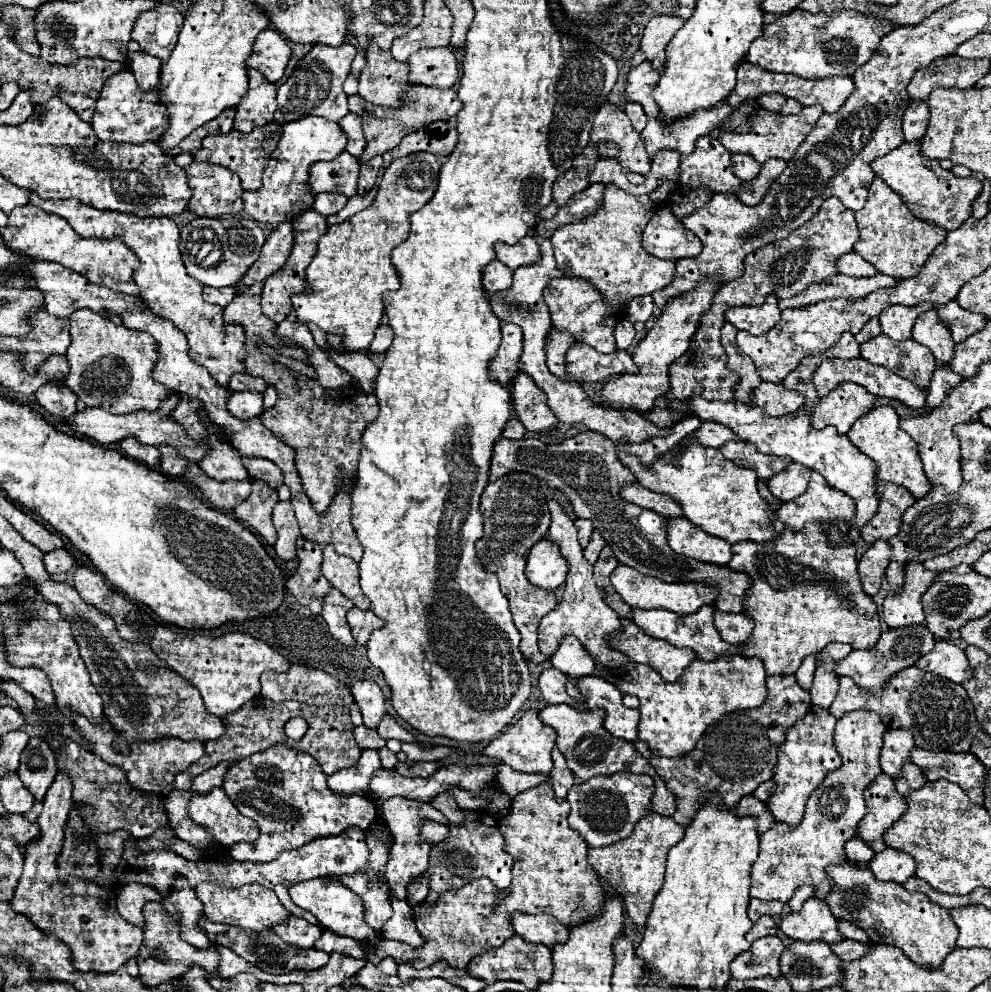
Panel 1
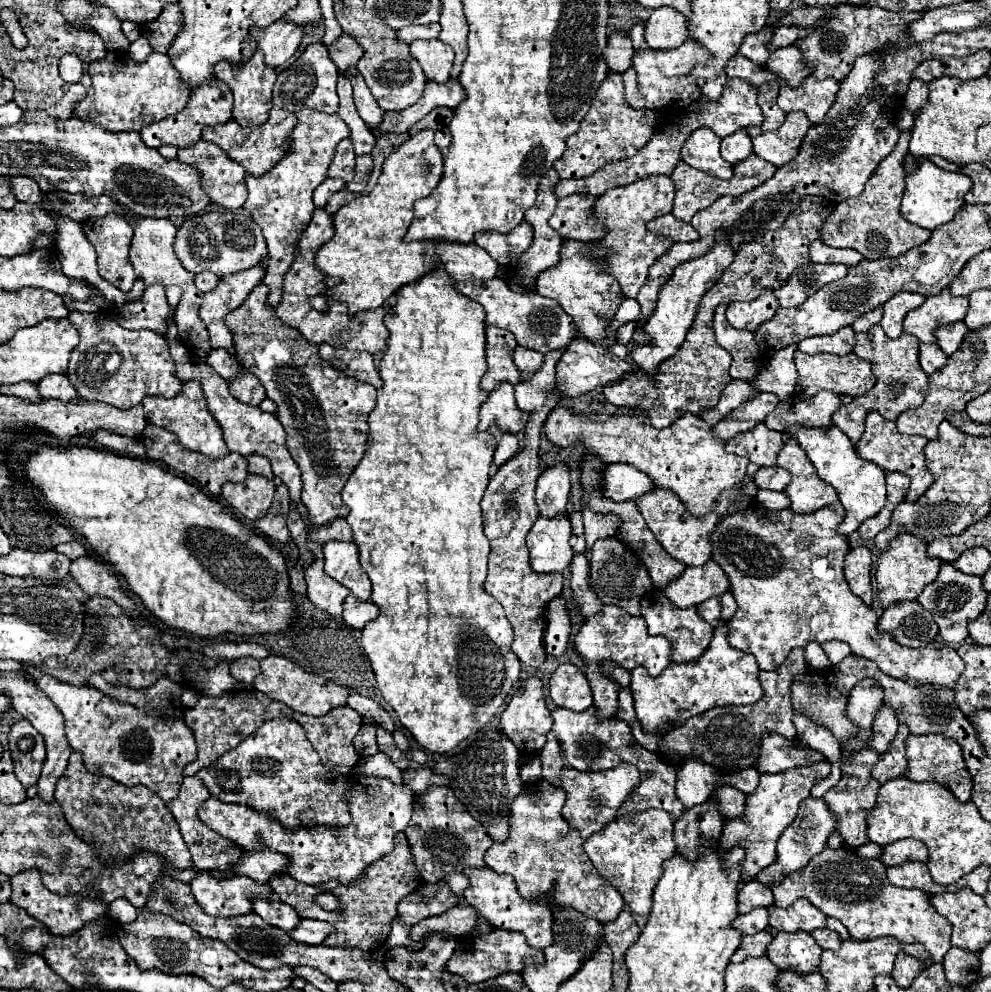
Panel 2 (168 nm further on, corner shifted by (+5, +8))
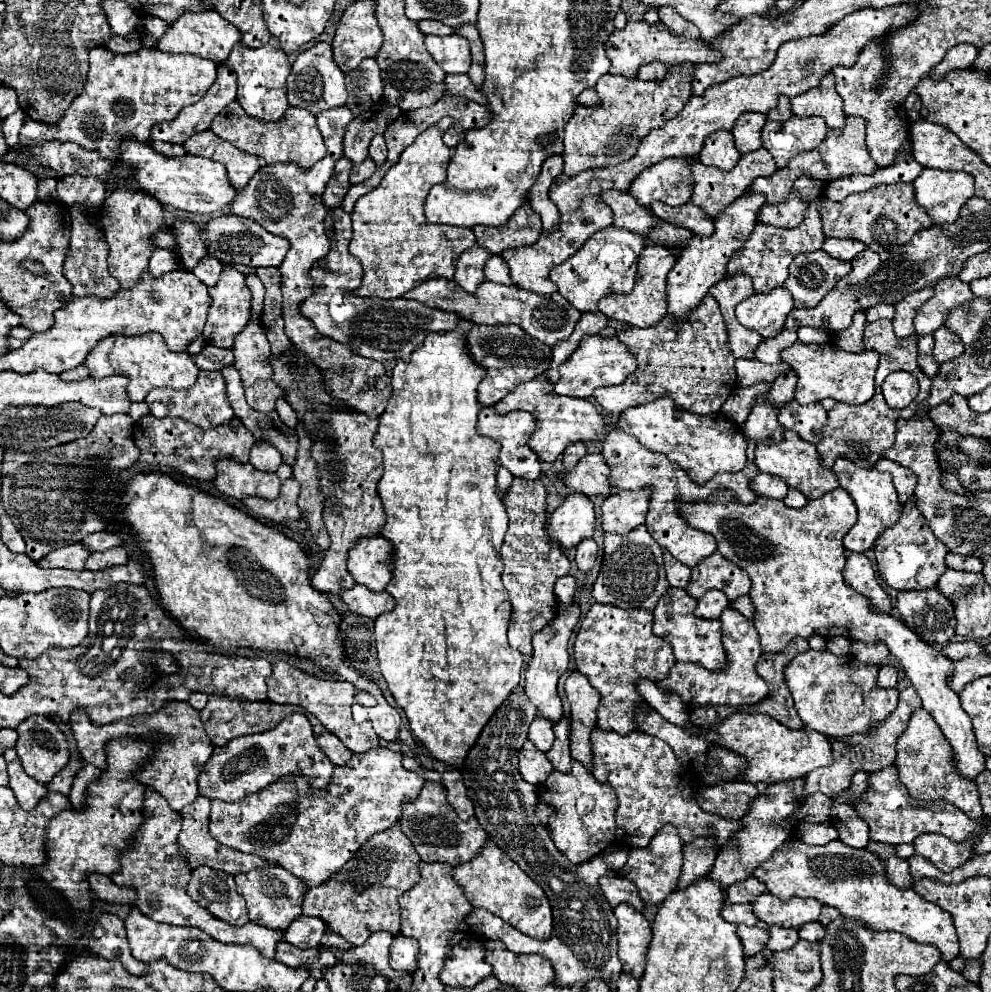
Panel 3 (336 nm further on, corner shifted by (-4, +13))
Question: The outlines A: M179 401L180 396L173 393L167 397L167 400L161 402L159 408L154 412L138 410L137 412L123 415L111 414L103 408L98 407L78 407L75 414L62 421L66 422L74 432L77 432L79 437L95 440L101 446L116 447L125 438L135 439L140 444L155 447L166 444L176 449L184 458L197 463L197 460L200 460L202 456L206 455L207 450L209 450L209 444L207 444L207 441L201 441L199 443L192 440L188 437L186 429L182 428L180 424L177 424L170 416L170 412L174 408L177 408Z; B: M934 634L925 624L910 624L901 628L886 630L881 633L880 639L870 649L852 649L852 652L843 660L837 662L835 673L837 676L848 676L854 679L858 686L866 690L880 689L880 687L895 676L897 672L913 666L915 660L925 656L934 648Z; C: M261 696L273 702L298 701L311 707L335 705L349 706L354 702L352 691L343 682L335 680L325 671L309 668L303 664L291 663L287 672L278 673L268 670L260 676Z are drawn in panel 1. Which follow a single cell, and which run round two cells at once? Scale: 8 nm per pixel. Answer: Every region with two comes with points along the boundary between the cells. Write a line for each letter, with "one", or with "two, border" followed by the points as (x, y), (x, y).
A: one
B: one
C: one

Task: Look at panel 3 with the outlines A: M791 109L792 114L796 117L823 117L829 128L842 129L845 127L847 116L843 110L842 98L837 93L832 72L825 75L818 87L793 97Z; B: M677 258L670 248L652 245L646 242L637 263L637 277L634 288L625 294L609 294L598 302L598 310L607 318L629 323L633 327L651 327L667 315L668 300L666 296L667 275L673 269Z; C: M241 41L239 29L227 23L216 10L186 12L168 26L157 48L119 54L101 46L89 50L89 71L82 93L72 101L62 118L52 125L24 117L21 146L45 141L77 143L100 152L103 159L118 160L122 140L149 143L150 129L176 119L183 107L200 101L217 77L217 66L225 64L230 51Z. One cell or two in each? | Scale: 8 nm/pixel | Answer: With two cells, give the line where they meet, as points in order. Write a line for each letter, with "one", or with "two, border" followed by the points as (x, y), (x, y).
A: one
B: one
C: two, border (157, 48), (168, 52), (191, 53), (203, 58), (209, 58), (217, 65)

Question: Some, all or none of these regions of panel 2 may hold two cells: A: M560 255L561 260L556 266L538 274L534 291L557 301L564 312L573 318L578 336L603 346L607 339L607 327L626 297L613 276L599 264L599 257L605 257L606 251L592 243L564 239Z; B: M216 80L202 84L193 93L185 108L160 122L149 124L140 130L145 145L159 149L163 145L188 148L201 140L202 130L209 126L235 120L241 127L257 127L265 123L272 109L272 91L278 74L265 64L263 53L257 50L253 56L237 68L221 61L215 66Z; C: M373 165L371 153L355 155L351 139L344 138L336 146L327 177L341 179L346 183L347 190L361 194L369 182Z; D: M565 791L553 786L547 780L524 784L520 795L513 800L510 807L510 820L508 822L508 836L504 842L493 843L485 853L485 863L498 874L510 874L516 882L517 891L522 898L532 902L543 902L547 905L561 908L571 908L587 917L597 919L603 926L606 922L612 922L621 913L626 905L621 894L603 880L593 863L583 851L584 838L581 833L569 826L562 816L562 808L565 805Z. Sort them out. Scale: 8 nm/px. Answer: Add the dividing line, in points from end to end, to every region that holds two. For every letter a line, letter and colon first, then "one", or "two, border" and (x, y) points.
A: one
B: two, border (216, 79), (220, 79), (229, 88), (233, 96), (232, 118)
C: two, border (356, 155), (354, 157), (353, 177), (346, 183)
D: one

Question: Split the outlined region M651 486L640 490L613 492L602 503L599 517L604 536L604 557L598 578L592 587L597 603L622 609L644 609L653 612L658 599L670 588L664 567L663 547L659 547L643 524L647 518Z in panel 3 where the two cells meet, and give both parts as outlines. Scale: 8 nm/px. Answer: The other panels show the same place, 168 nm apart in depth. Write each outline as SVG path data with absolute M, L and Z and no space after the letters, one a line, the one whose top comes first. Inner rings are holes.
M651 486L640 490L619 490L613 492L602 503L599 517L605 532L629 533L643 525L647 518Z
M644 524L625 534L606 532L603 545L602 567L592 587L596 602L653 612L658 599L671 586L664 567L663 547L658 546Z

